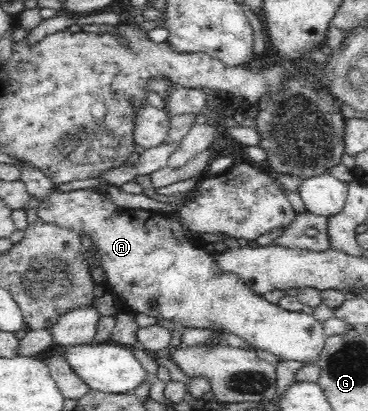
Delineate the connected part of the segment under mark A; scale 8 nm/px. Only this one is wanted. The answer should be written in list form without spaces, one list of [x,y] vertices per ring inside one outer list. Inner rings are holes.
[[[21,161],[20,179],[24,183],[26,192],[41,204],[36,207],[37,216],[47,224],[54,224],[59,228],[76,232],[80,238],[91,238],[91,246],[97,250],[95,254],[90,254],[101,260],[101,268],[107,272],[107,290],[113,292],[114,302],[119,303],[120,308],[133,314],[147,314],[157,318],[157,320],[172,320],[178,327],[202,328],[209,330],[222,330],[240,336],[250,346],[261,348],[272,352],[282,360],[296,360],[312,364],[318,360],[322,346],[325,344],[326,336],[323,332],[322,322],[317,321],[313,315],[301,312],[291,312],[281,308],[278,304],[265,300],[263,295],[253,291],[248,284],[241,281],[237,273],[219,274],[215,268],[215,256],[205,252],[201,248],[201,242],[191,238],[191,232],[195,234],[221,233],[227,236],[255,240],[261,234],[267,234],[275,228],[284,228],[284,232],[273,239],[272,244],[283,248],[299,248],[311,250],[313,252],[323,252],[330,247],[328,237],[328,218],[305,211],[295,215],[293,206],[289,203],[284,189],[275,180],[274,176],[265,173],[263,170],[241,163],[233,165],[226,174],[219,177],[202,176],[201,182],[197,186],[199,196],[186,202],[178,209],[179,216],[175,218],[168,214],[151,214],[150,210],[125,210],[113,204],[109,198],[92,191],[92,187],[105,185],[101,178],[86,180],[75,180],[67,184],[56,186],[33,164]],[[151,301],[157,303],[156,307],[151,307]]]

